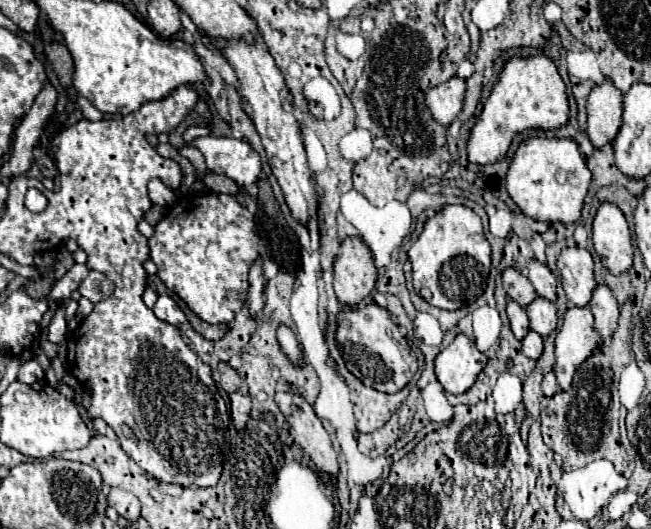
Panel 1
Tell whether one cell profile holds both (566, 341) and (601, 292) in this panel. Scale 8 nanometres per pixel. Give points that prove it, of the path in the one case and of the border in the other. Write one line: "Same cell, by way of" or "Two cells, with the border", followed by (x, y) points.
Two cells, with the border (589, 306), (590, 311), (594, 316), (594, 329), (598, 332), (599, 338), (601, 338), (602, 341)

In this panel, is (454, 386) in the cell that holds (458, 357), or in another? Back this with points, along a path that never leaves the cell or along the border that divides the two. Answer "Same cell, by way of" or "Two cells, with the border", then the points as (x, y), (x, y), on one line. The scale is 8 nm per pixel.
Same cell, by way of (457, 372)

